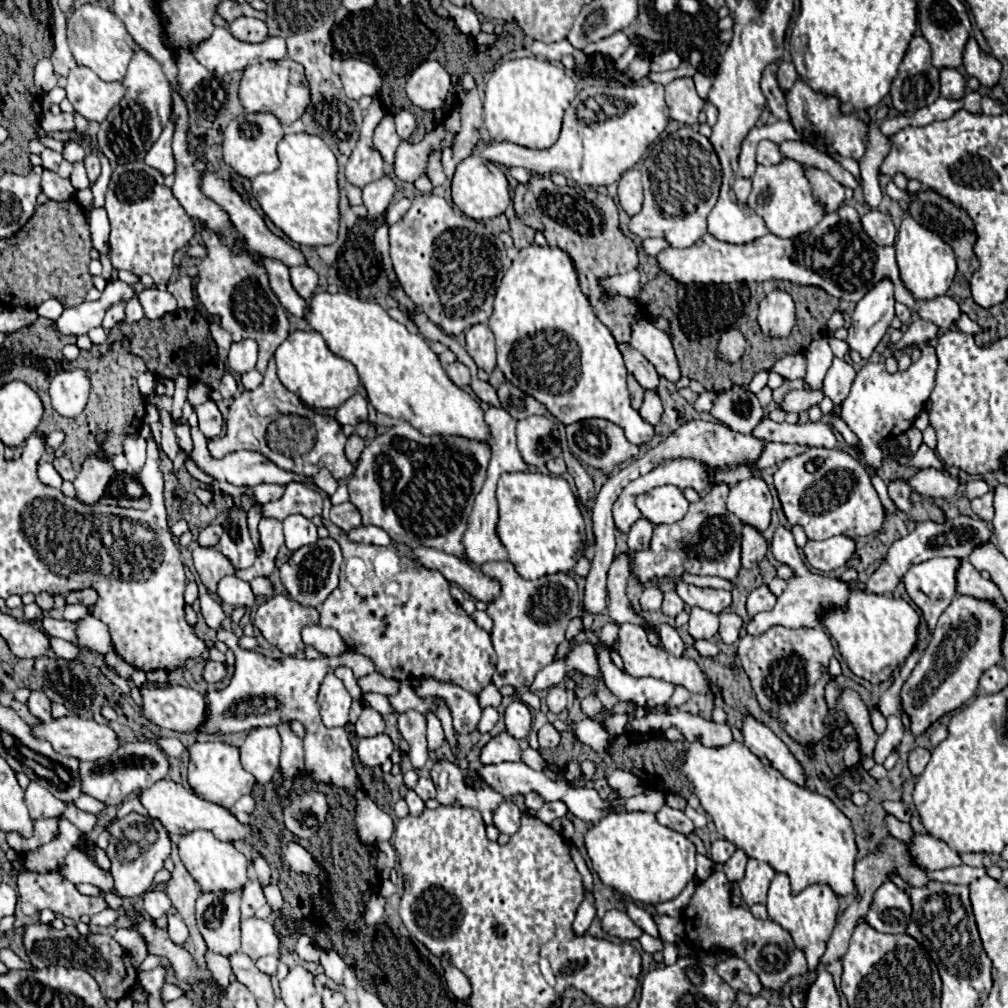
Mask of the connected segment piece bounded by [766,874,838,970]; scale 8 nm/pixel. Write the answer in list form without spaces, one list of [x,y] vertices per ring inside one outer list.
[[[776,874],[776,878],[770,884],[768,890],[768,918],[780,924],[786,932],[790,932],[796,948],[800,948],[808,960],[808,968],[816,970],[824,950],[826,942],[834,930],[836,916],[838,916],[838,898],[828,886],[810,886],[798,896],[790,894],[790,880],[786,874]]]

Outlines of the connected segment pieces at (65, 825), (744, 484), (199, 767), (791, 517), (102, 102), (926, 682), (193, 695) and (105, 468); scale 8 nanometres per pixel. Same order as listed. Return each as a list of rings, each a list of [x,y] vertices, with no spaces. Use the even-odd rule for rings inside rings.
[[[62,818],[60,836],[44,846],[38,846],[36,850],[24,852],[24,858],[20,860],[20,868],[28,868],[30,872],[58,870],[58,866],[64,862],[66,854],[76,846],[78,836],[80,836],[80,830]]]
[[[758,476],[740,480],[740,484],[730,488],[728,510],[736,514],[744,524],[754,526],[758,532],[764,532],[770,526],[772,514],[772,494],[766,482]]]
[[[196,742],[190,746],[188,784],[204,800],[216,802],[224,808],[232,808],[238,798],[252,792],[256,778],[240,764],[240,752],[236,746],[228,746],[224,742],[204,742],[204,744]]]
[[[810,448],[804,454],[784,460],[774,472],[774,486],[784,514],[792,526],[802,526],[810,540],[832,536],[876,534],[884,522],[884,506],[870,482],[868,470],[840,448]]]
[[[78,66],[68,74],[68,100],[86,120],[102,122],[108,112],[124,98],[122,82],[104,82],[90,68]]]
[[[964,594],[952,600],[940,616],[924,656],[902,684],[900,710],[910,718],[912,736],[924,734],[936,720],[974,696],[982,672],[1002,662],[1002,634],[1004,616],[996,606]]]
[[[142,686],[144,708],[142,714],[158,724],[176,732],[196,734],[206,720],[208,704],[204,694],[184,686]]]
[[[104,452],[88,456],[74,480],[76,500],[84,504],[96,504],[102,498],[104,488],[112,476],[114,476],[114,468]]]

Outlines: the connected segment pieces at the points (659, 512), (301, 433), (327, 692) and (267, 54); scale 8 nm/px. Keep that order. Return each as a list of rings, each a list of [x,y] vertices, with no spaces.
[[[658,486],[638,496],[636,504],[652,524],[674,524],[688,512],[688,500],[676,486]]]
[[[270,360],[260,388],[242,392],[238,398],[234,398],[226,418],[226,432],[210,440],[208,450],[214,458],[224,458],[236,450],[258,450],[282,470],[314,476],[320,468],[328,468],[336,480],[346,480],[354,466],[344,456],[344,444],[346,436],[342,434],[340,424],[330,416],[318,416],[294,394],[286,392],[276,376],[276,364]]]
[[[328,672],[318,694],[320,716],[328,728],[338,728],[348,724],[348,710],[352,706],[352,698],[340,678],[334,672]]]
[[[216,28],[212,36],[204,40],[192,54],[212,74],[226,74],[234,70],[244,70],[246,66],[262,60],[284,58],[286,44],[282,38],[268,38],[260,44],[248,44],[236,40],[230,30]]]

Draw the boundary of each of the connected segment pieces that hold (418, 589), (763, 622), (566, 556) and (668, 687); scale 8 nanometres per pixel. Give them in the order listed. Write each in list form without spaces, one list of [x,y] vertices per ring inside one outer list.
[[[340,532],[338,544],[344,554],[344,566],[338,588],[320,608],[322,628],[338,630],[350,650],[368,656],[374,662],[376,672],[392,680],[428,676],[440,682],[458,684],[472,694],[482,692],[482,688],[492,682],[492,674],[496,670],[496,652],[492,648],[492,640],[488,632],[478,628],[476,622],[462,610],[462,606],[452,600],[448,590],[450,582],[440,572],[424,568],[408,556],[399,556],[392,544],[387,547],[356,544],[348,540],[346,532]]]
[[[778,526],[774,540],[772,540],[772,552],[774,558],[786,566],[792,568],[792,576],[788,578],[788,586],[786,590],[778,596],[776,604],[772,610],[768,612],[758,612],[752,620],[748,620],[746,624],[746,634],[750,636],[760,636],[764,634],[768,628],[772,626],[786,626],[786,628],[822,628],[822,618],[824,612],[832,612],[832,608],[842,608],[848,602],[848,596],[852,594],[852,590],[866,590],[864,582],[856,582],[854,586],[850,586],[848,582],[840,580],[840,578],[828,578],[822,574],[812,574],[800,554],[800,548],[794,542],[794,536],[790,530],[786,530],[784,526]]]
[[[512,472],[498,480],[496,534],[508,552],[508,560],[526,580],[570,572],[584,554],[584,518],[578,502],[562,476],[538,472]]]
[[[598,648],[598,664],[600,672],[604,674],[604,682],[608,690],[626,704],[636,704],[636,706],[658,706],[664,704],[672,692],[674,684],[668,684],[664,680],[656,678],[632,678],[624,672],[620,672],[608,656],[608,648]]]

